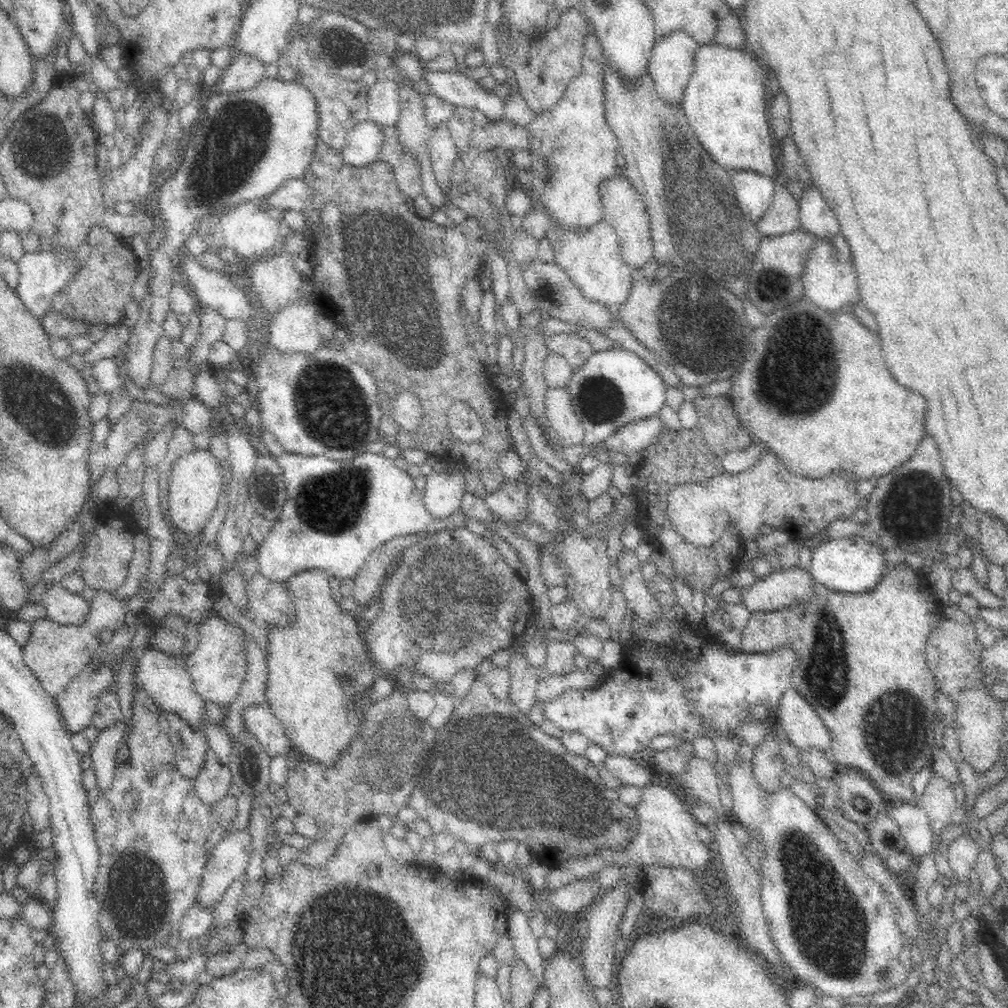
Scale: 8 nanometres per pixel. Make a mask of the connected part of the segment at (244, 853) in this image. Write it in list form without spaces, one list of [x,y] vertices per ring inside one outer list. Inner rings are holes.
[[[248,828],[244,831],[231,832],[229,836],[212,847],[205,869],[202,871],[202,880],[195,897],[195,902],[203,910],[209,910],[210,912],[215,910],[232,884],[237,880],[242,880],[251,861],[251,852],[251,837],[249,836]]]

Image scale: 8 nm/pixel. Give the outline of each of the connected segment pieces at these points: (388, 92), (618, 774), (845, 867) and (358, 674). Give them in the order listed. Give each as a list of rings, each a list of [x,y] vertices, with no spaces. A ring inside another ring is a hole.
[[[392,79],[376,81],[367,92],[368,119],[393,126],[399,117],[399,96]]]
[[[619,754],[608,755],[602,766],[603,770],[610,772],[616,780],[620,780],[622,786],[632,786],[632,788],[646,788],[652,784],[655,775],[650,770],[640,766],[633,757]]]
[[[736,758],[736,766],[728,776],[733,802],[731,818],[747,831],[761,834],[765,839],[765,872],[760,877],[762,909],[766,913],[774,945],[778,947],[783,962],[790,965],[792,975],[798,978],[799,983],[814,986],[821,996],[850,1003],[871,1001],[882,992],[898,988],[908,977],[900,959],[909,945],[880,884],[870,881],[862,873],[857,860],[845,848],[840,848],[817,812],[808,808],[792,789],[780,788],[776,794],[763,794],[754,778],[751,763],[738,766],[739,760]]]
[[[306,570],[306,572],[302,572],[302,574],[298,574],[298,576],[294,576],[294,578],[288,580],[288,589],[290,589],[290,594],[292,595],[292,599],[294,599],[294,609],[296,609],[296,613],[298,613],[298,618],[296,618],[297,622],[290,628],[273,629],[269,632],[269,641],[271,643],[269,646],[269,657],[266,657],[269,671],[266,701],[270,705],[278,722],[281,723],[284,734],[287,736],[295,755],[300,758],[305,758],[310,762],[317,762],[317,764],[324,768],[334,768],[334,766],[340,762],[340,758],[344,756],[344,752],[348,752],[348,748],[350,748],[350,746],[360,738],[360,734],[362,734],[362,726],[364,726],[364,720],[366,720],[364,716],[368,714],[368,710],[373,706],[373,702],[368,701],[367,703],[356,705],[356,700],[360,700],[362,696],[370,694],[368,690],[374,688],[374,684],[376,684],[376,680],[380,677],[380,674],[375,672],[374,663],[372,663],[370,655],[368,655],[364,642],[365,628],[359,613],[348,612],[340,607],[340,603],[334,600],[330,593],[328,580],[330,580],[330,576],[320,570]]]

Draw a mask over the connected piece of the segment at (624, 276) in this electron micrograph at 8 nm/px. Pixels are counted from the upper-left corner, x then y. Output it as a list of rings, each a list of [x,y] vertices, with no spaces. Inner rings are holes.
[[[602,220],[598,222],[598,224],[594,224],[594,226],[588,228],[586,232],[566,232],[563,228],[560,228],[557,226],[557,224],[553,224],[551,222],[551,225],[555,226],[555,229],[553,229],[553,233],[551,234],[552,239],[555,240],[554,243],[550,243],[550,246],[552,246],[552,250],[554,253],[556,253],[556,264],[558,264],[561,269],[571,278],[571,281],[574,283],[574,286],[577,288],[577,291],[584,296],[584,298],[587,298],[590,302],[597,302],[600,306],[605,306],[605,309],[610,312],[614,312],[617,314],[617,312],[628,302],[628,298],[630,298],[630,290],[632,290],[632,286],[634,286],[634,280],[641,279],[641,271],[637,271],[635,268],[632,268],[631,266],[628,266],[624,259],[621,257],[621,250],[619,247],[618,237],[616,236],[616,233],[614,232],[614,229],[605,221]]]

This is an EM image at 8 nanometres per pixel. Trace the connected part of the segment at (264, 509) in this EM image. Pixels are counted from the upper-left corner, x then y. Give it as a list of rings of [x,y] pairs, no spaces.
[[[266,451],[258,452],[253,474],[247,483],[247,493],[255,514],[271,523],[276,522],[286,504],[286,491],[283,469],[276,457]]]

